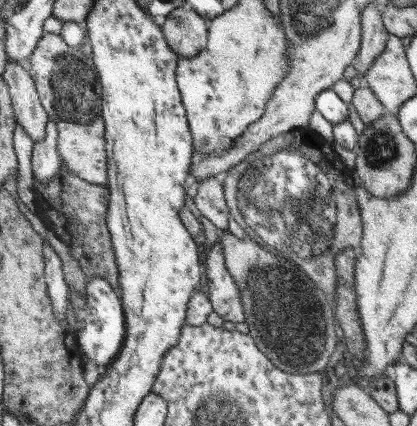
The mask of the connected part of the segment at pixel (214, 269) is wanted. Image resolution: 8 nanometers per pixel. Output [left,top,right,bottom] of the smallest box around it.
[206,236,245,323]

